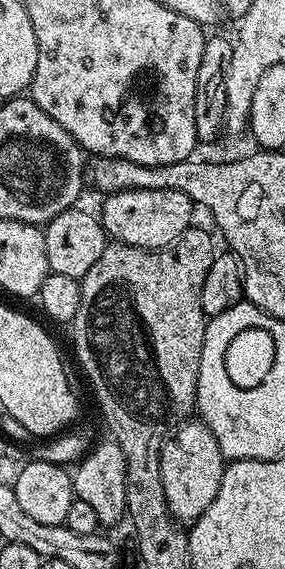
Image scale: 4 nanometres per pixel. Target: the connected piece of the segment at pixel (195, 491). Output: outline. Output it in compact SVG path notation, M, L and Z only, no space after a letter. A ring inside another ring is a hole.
M191 418L175 429L160 452L161 486L174 521L190 526L209 510L213 498L217 498L217 490L221 490L224 467L221 446L217 446L217 438L213 438L206 424Z

